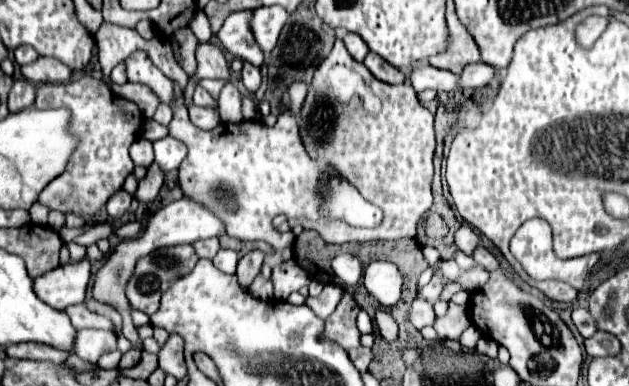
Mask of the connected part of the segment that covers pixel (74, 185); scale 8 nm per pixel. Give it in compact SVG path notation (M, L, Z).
M90 75L60 85L40 85L36 89L34 105L38 109L68 107L72 111L72 131L80 137L80 145L72 155L66 171L48 183L48 187L38 197L38 203L64 215L74 213L84 217L86 223L92 223L108 199L122 189L124 179L134 169L128 149L142 129L140 109L136 103L116 97L108 87Z

